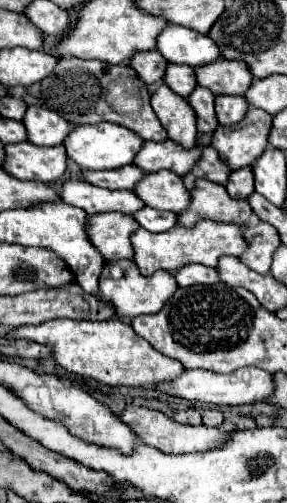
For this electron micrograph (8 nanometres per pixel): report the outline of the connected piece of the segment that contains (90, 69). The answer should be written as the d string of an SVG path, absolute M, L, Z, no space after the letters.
M63 57L55 71L41 81L43 105L59 113L71 125L87 125L109 121L135 131L145 141L165 141L167 133L149 105L145 83L127 65L109 65L101 61L85 61L77 57Z

